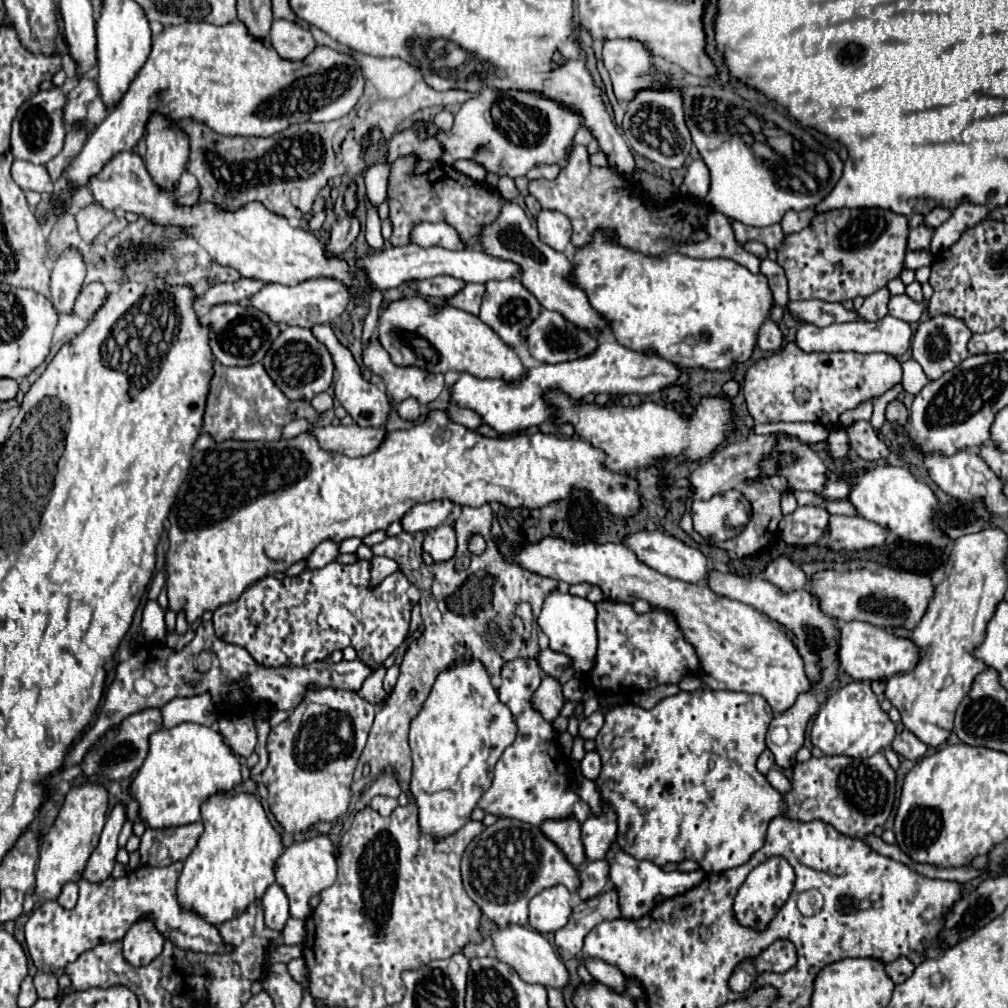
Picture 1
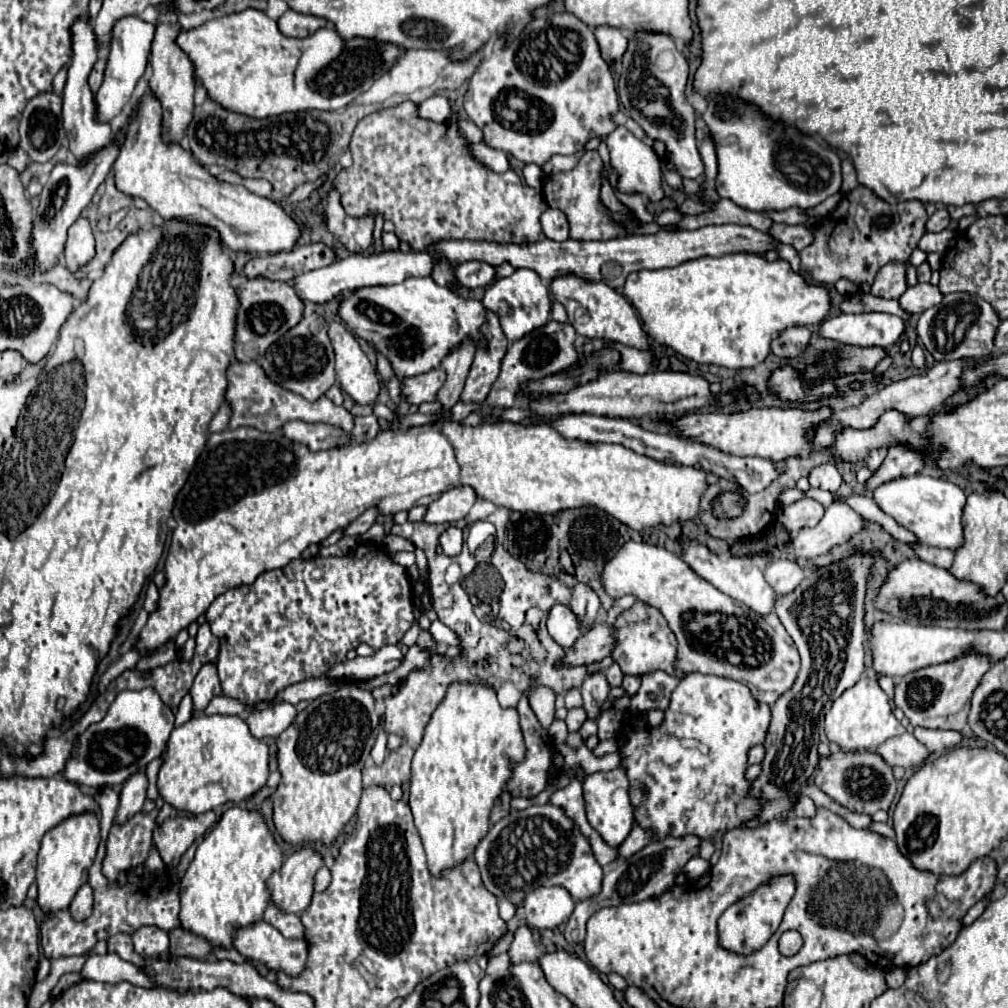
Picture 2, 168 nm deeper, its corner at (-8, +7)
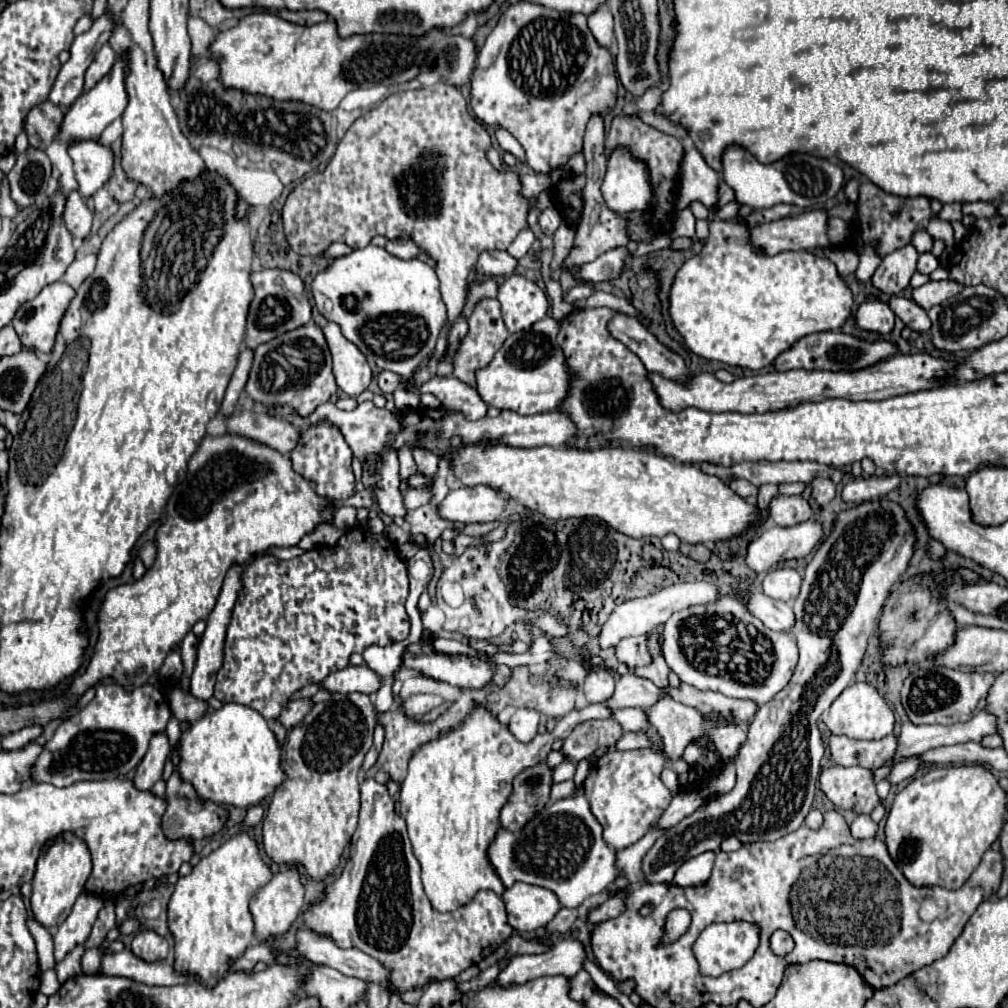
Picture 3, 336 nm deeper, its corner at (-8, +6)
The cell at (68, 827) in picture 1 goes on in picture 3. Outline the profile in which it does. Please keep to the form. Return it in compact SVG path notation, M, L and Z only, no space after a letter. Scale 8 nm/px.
M62 834L58 838L54 838L52 842L48 842L38 858L36 864L36 874L32 878L32 896L30 896L30 908L34 918L44 926L44 928L52 928L62 924L76 898L84 892L84 884L90 876L92 870L92 860L90 860L90 852L86 848L86 844L76 838L74 834Z

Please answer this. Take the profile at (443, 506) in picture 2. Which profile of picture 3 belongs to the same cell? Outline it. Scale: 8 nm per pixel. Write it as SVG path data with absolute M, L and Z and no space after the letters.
M466 486L450 492L438 506L442 518L452 522L492 522L502 520L508 498L490 486Z

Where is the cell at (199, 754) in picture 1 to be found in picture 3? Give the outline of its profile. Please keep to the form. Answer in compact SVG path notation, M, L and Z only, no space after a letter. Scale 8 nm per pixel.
M228 702L216 712L192 722L190 730L180 736L178 772L186 782L194 784L200 798L220 804L256 806L284 782L286 774L280 760L278 740L262 714L236 702Z

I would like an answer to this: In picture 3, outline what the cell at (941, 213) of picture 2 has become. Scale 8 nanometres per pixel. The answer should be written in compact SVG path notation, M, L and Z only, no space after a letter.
M954 202L954 204L944 204L944 208L942 208L942 212L938 214L938 218L948 220L948 222L962 220L962 204L960 204L960 202Z

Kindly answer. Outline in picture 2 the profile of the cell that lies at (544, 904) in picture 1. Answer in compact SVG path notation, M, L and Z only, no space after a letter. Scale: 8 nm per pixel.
M538 887L526 895L522 907L518 907L512 921L508 921L507 928L509 932L514 932L520 925L530 925L534 929L554 929L564 921L568 921L572 911L574 911L574 899L564 887Z

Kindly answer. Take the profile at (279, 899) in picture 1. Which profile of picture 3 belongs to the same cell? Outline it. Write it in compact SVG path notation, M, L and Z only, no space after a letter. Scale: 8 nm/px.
M310 930L298 932L298 950L304 958L336 968L344 976L354 976L366 982L376 982L380 986L390 986L390 972L386 966L382 966L376 958L364 954L358 948L338 948L332 940L316 936Z

